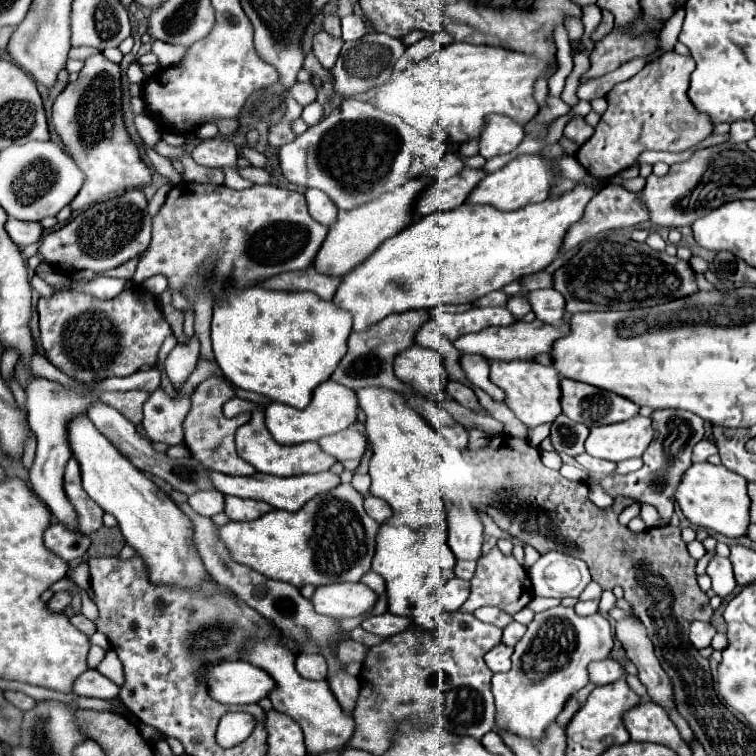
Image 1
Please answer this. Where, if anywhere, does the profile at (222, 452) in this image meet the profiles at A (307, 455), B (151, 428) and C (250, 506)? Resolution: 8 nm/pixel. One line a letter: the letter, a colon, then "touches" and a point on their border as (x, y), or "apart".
A: touches (236, 449)
B: touches (184, 419)
C: apart

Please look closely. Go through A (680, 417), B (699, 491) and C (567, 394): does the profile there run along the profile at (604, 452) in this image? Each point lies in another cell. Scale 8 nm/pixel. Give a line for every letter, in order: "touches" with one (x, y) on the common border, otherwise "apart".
A: touches (652, 437)
B: apart
C: touches (615, 422)

